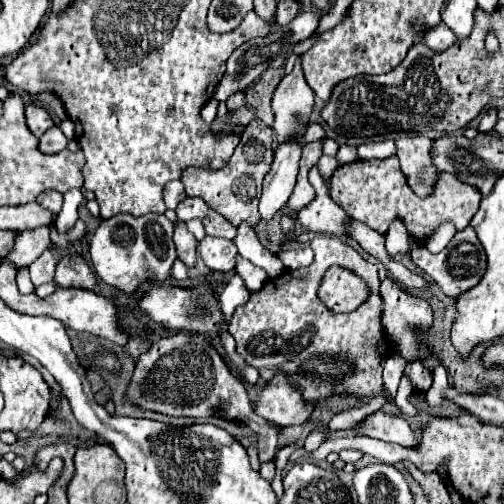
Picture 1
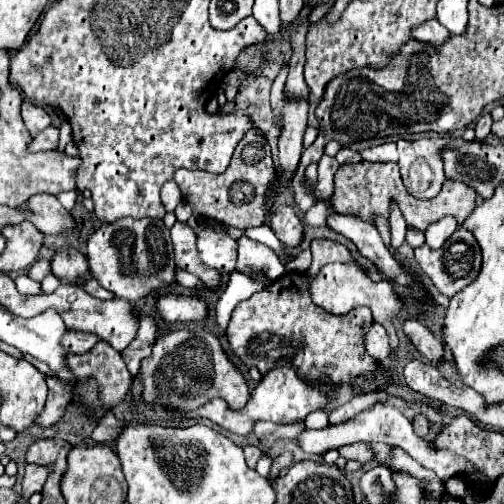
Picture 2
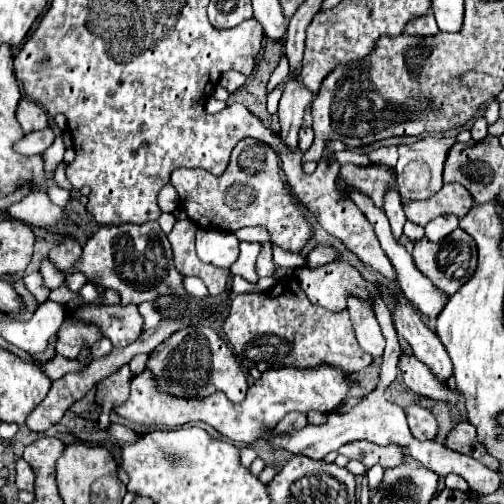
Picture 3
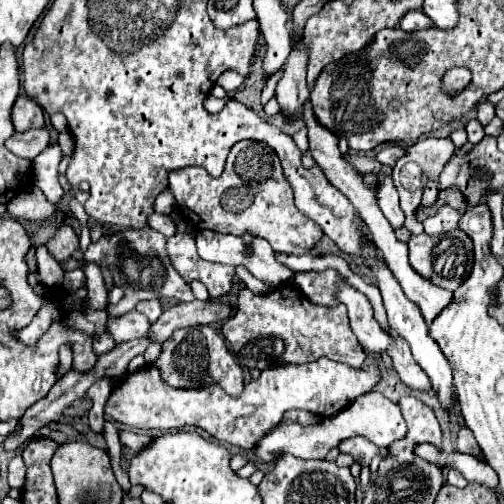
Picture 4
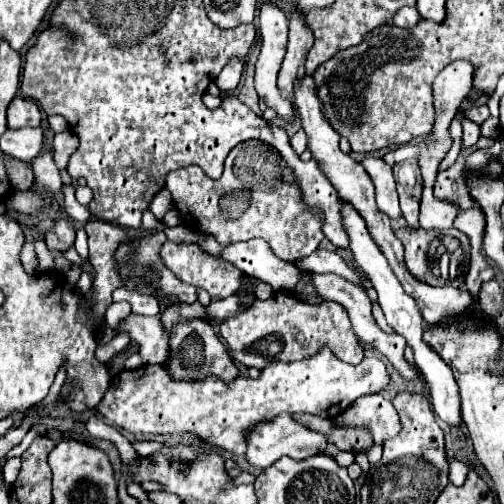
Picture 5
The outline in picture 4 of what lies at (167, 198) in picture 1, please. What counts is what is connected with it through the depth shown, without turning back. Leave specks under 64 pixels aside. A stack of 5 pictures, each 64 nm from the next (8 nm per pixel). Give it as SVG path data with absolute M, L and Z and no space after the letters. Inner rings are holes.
M166 188L164 192L158 194L154 208L156 208L156 212L160 212L160 214L172 214L172 212L174 212L174 208L176 208L176 200L174 200L170 188Z

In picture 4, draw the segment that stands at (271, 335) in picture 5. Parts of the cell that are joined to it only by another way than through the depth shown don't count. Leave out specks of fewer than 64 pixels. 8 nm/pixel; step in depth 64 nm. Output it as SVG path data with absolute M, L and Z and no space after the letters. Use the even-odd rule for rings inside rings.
M294 282L278 284L264 296L248 288L240 290L234 314L222 324L222 334L244 368L264 370L282 364L304 364L320 356L350 364L352 368L362 368L366 362L366 352L350 330L346 308L342 304L334 308L310 304Z

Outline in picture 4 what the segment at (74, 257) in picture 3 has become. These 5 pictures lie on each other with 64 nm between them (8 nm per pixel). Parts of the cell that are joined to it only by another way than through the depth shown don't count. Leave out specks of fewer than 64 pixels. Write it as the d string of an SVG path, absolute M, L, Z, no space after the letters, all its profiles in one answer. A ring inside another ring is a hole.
M62 226L56 232L56 236L46 244L46 248L62 264L62 262L72 258L72 254L80 248L80 242L78 242L78 236L74 234L74 230L70 226Z

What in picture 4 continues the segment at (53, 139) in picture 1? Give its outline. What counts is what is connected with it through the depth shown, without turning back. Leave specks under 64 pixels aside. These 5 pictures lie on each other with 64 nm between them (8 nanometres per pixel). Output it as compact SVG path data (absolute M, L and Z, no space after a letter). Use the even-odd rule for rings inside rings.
M46 128L16 132L10 140L6 140L6 148L20 158L36 158L50 144L50 134Z

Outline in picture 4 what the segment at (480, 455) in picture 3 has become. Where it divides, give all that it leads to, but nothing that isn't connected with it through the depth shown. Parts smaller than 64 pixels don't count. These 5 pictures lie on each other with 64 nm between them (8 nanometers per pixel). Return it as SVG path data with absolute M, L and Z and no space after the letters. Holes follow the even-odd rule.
M468 426L460 428L460 432L458 432L458 438L456 438L456 450L458 450L458 452L472 454L472 456L484 460L484 456L480 456L480 446L476 444L476 440L474 440L474 436L472 436L472 430L470 430Z

